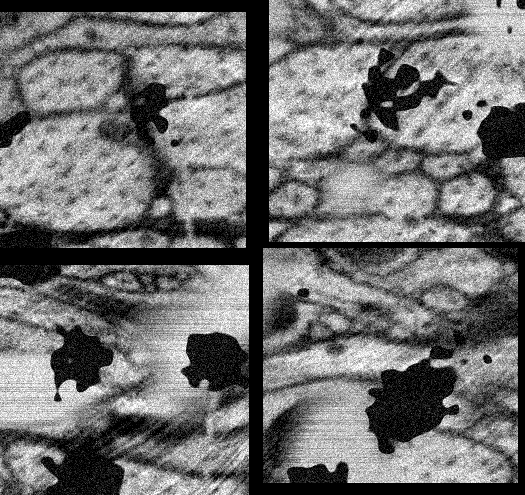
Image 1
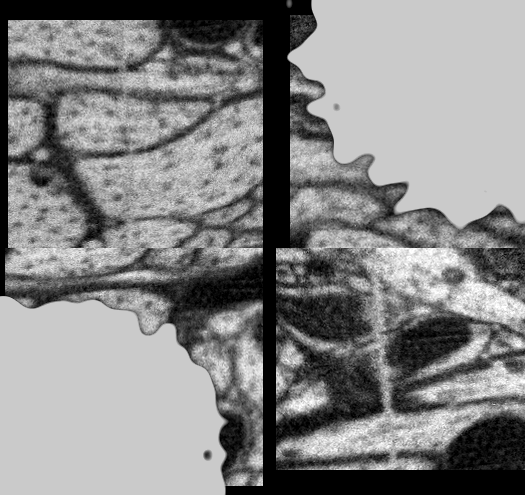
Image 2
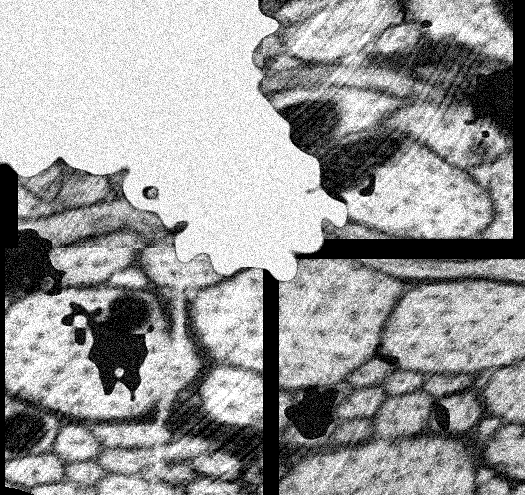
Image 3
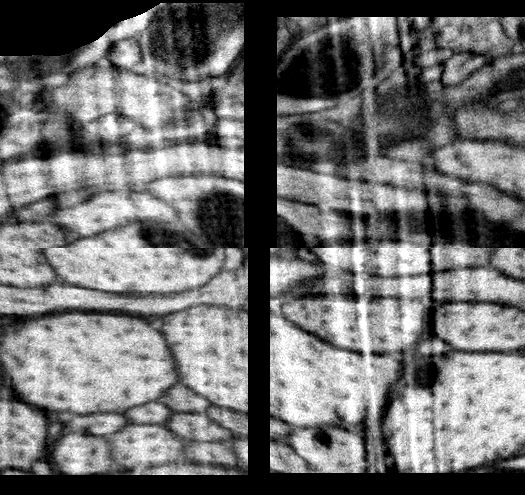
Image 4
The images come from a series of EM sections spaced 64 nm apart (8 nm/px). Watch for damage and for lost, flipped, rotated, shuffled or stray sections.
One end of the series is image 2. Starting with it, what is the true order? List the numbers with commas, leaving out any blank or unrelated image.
2, 1, 4, 3

